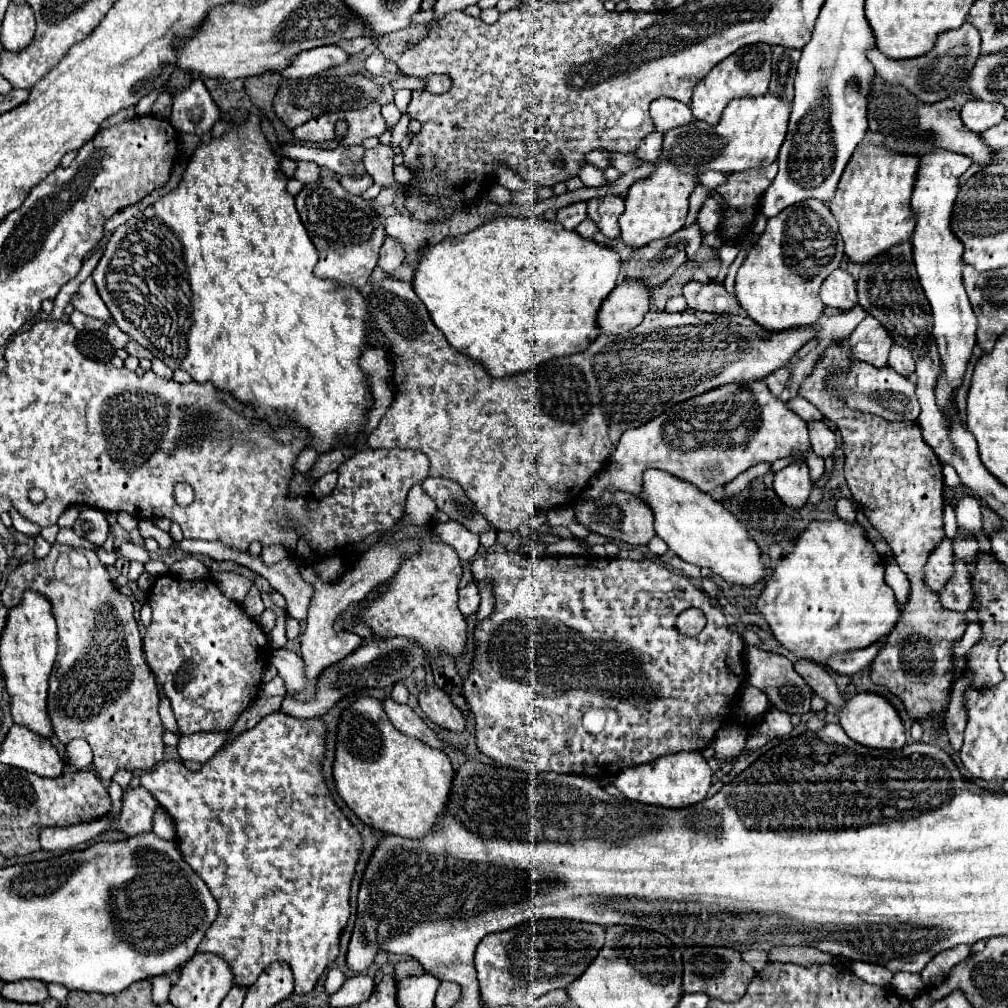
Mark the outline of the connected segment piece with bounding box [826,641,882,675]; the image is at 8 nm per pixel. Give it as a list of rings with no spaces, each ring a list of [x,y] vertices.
[[[882,641],[874,643],[870,647],[864,647],[864,649],[856,649],[856,651],[848,651],[848,653],[836,653],[828,659],[826,665],[840,675],[854,675],[872,663],[872,659],[876,657],[876,651],[880,651],[880,645],[882,645]]]

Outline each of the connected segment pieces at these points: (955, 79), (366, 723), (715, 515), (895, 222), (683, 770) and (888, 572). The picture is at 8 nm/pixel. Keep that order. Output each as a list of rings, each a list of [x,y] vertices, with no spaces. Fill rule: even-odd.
[[[968,21],[954,31],[942,33],[934,45],[934,49],[922,57],[916,59],[904,59],[904,61],[894,61],[882,55],[878,49],[868,51],[868,61],[874,65],[876,73],[892,83],[892,85],[904,85],[912,95],[916,95],[924,103],[936,103],[946,97],[954,97],[960,87],[964,85],[964,79],[968,71],[972,69],[976,57],[980,55],[980,35],[976,33],[976,27],[970,25]]]
[[[360,697],[344,711],[338,729],[334,779],[340,797],[366,825],[388,835],[426,837],[446,811],[452,777],[454,769],[448,755],[394,729],[378,699]]]
[[[648,469],[644,471],[644,493],[642,499],[654,511],[654,529],[668,547],[686,563],[708,567],[712,573],[720,575],[724,581],[740,587],[754,587],[760,581],[768,581],[772,571],[766,571],[762,563],[762,553],[756,541],[748,535],[746,527],[724,509],[724,505],[712,495],[698,491],[694,485],[684,483],[664,471]]]
[[[860,145],[856,149],[842,173],[834,199],[828,203],[838,221],[844,251],[850,261],[868,263],[878,253],[910,239],[916,227],[910,199],[918,163],[920,159],[916,155],[896,153],[884,145]]]
[[[676,753],[670,757],[660,757],[648,765],[636,765],[624,769],[616,779],[614,785],[620,793],[624,793],[630,801],[660,805],[668,809],[682,809],[696,805],[706,799],[706,793],[712,785],[712,769],[704,761],[700,753]]]
[[[894,558],[889,559],[887,564],[885,566],[884,580],[893,589],[895,595],[898,595],[898,597],[896,597],[898,603],[904,605],[904,603],[908,601],[910,582]]]

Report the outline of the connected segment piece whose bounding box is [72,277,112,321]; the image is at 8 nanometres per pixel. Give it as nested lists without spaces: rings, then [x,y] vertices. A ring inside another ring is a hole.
[[[88,277],[88,279],[80,285],[78,293],[72,297],[72,305],[74,305],[80,313],[84,313],[84,315],[88,315],[88,317],[102,319],[102,321],[110,321],[110,319],[112,319],[108,307],[104,305],[104,301],[100,299],[100,295],[98,295],[98,291],[96,291],[96,285],[94,285],[92,277]]]

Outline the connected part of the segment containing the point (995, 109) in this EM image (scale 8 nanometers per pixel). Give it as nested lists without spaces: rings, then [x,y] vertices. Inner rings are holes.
[[[976,99],[968,101],[960,111],[964,125],[974,133],[982,133],[998,125],[1000,121],[1004,121],[1004,115],[1006,115],[1006,107],[1002,103],[986,103]]]

